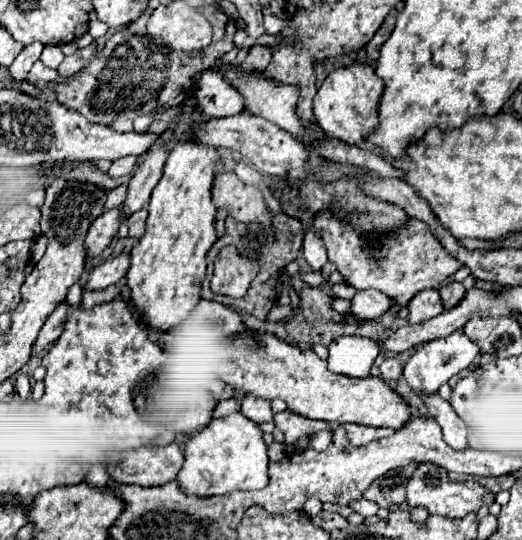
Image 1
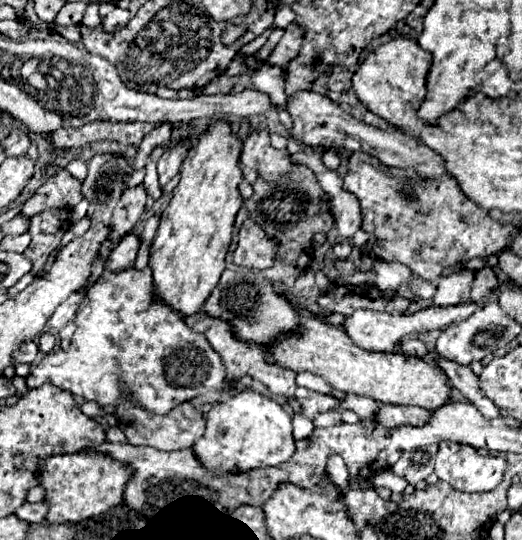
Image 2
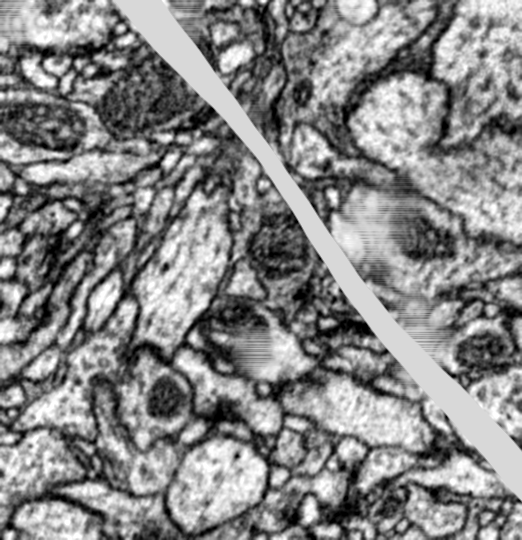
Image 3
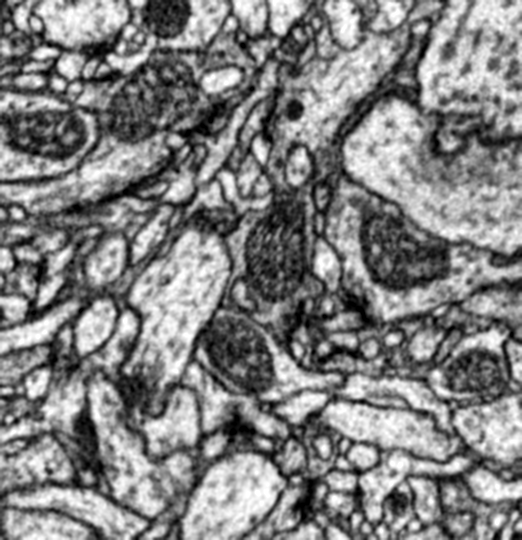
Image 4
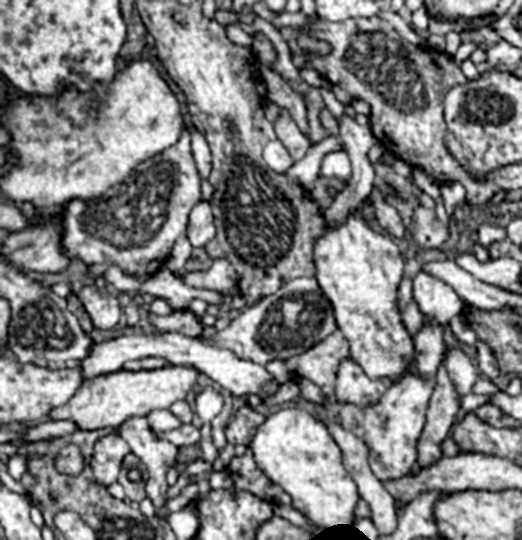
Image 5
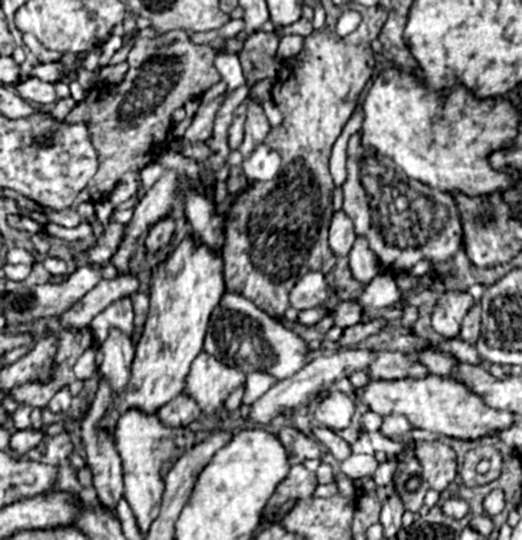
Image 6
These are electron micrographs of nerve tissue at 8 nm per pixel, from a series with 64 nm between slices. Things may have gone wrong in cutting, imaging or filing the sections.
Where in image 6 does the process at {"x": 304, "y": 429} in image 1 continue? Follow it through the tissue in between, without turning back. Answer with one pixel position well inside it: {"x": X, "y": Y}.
{"x": 300, "y": 448}

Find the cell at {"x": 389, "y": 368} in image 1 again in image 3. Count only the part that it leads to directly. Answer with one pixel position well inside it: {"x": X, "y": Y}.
{"x": 382, "y": 385}

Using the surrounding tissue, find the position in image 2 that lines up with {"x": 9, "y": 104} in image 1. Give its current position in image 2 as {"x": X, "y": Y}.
{"x": 47, "y": 59}

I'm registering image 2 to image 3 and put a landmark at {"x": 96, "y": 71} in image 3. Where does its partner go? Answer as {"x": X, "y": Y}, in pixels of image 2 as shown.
{"x": 114, "y": 22}

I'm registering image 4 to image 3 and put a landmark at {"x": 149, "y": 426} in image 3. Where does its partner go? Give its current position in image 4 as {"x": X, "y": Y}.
{"x": 160, "y": 442}

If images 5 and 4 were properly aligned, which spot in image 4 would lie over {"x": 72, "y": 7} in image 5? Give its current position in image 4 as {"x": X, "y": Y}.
{"x": 477, "y": 42}

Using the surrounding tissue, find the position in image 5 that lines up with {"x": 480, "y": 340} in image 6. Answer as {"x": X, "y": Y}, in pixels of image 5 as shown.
{"x": 76, "y": 338}

